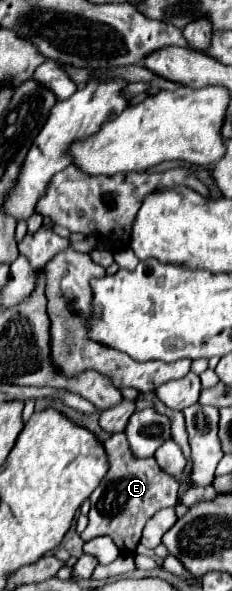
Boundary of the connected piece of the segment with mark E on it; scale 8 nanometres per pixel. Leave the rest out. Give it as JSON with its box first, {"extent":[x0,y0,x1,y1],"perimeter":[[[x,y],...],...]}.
{"extent":[81,432,179,552],"perimeter":[[[123,432],[111,434],[111,438],[105,440],[105,450],[111,468],[107,476],[101,480],[101,484],[89,496],[91,500],[89,526],[85,528],[81,538],[87,542],[95,536],[109,536],[111,540],[115,540],[121,552],[133,552],[139,544],[145,522],[161,508],[169,508],[177,504],[179,486],[175,480],[171,480],[171,476],[167,476],[157,466],[153,458],[135,458],[131,454],[131,448]]]}

